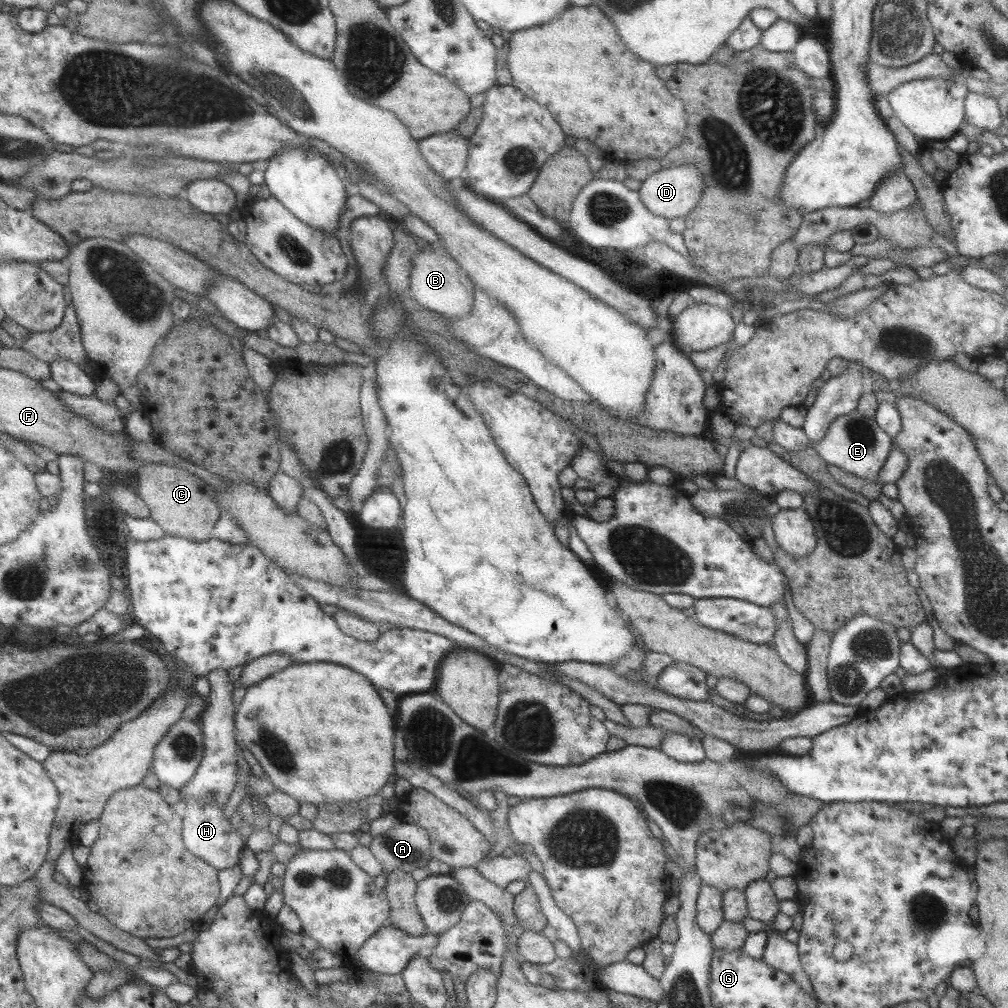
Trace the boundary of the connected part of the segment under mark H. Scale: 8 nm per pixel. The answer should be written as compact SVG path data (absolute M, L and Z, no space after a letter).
M187 798L183 801L186 805L182 817L182 841L186 848L217 870L231 868L238 862L239 853L245 848L245 840L229 825L229 819L222 815L223 806L205 802L202 798Z

